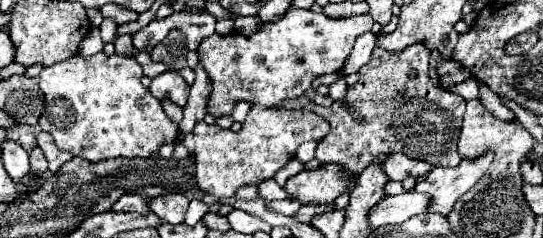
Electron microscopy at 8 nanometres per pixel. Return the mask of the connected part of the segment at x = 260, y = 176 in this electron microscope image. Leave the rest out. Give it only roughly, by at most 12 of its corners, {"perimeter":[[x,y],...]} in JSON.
{"perimeter":[[253,106],[239,132],[199,120],[197,184],[229,198],[327,136],[311,110]]}

